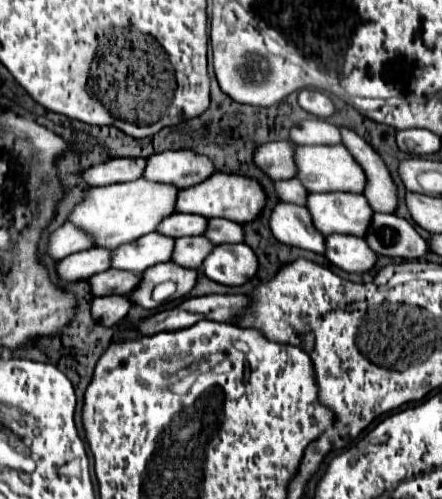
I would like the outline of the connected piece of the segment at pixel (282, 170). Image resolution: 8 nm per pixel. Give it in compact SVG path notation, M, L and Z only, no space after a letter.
M275 141L257 147L257 165L275 181L293 179L297 175L293 159L293 141Z

